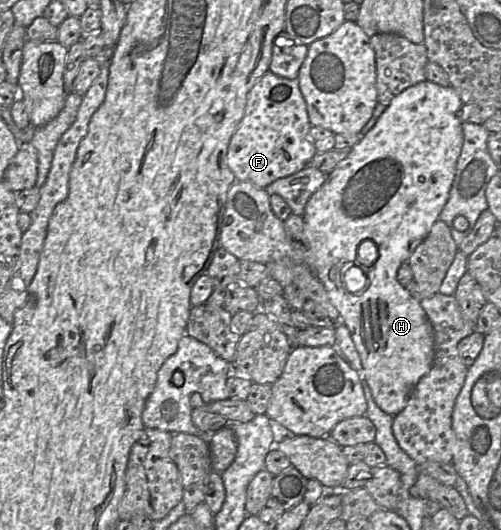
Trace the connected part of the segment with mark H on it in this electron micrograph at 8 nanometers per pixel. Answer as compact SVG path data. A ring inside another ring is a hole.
M423 81L413 85L395 96L389 106L378 118L372 129L361 135L360 140L351 148L348 156L339 162L334 170L327 176L325 183L309 198L305 206L304 215L304 235L309 244L309 268L320 280L332 305L337 309L340 322L349 329L354 345L359 353L363 376L368 383L372 396L381 410L396 416L407 405L407 402L420 379L426 375L432 367L434 360L434 330L426 312L421 307L417 296L412 296L404 286L397 280L399 267L408 262L409 257L417 246L428 236L433 224L439 219L439 215L444 208L456 174L456 165L460 156L464 136L462 122L460 120L460 110L463 106L461 98L452 86L443 87L430 81ZM364 240L372 240L378 247L379 257L373 266L361 265L357 260L357 249ZM350 266L359 267L366 274L369 285L362 294L348 292L342 282L344 271Z

